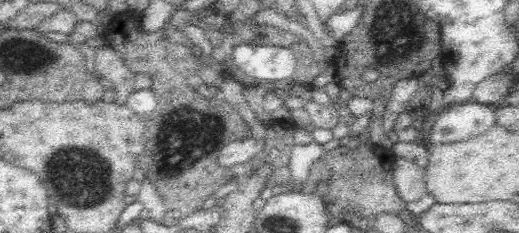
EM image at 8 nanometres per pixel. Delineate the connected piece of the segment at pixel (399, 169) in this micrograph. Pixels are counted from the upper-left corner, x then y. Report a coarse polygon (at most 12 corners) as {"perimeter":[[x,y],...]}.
{"perimeter":[[395,157],[391,174],[398,197],[418,201],[425,194],[416,160]]}

